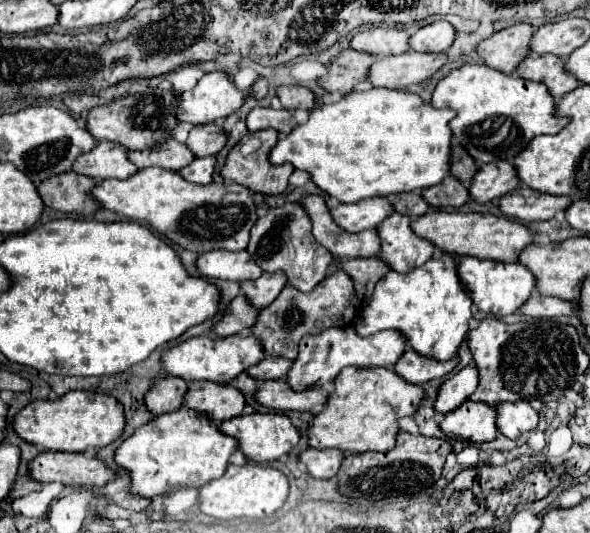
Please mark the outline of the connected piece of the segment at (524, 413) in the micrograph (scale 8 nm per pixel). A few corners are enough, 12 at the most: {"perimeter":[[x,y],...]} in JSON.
{"perimeter":[[529,402],[497,404],[497,428],[519,438],[539,424]]}

